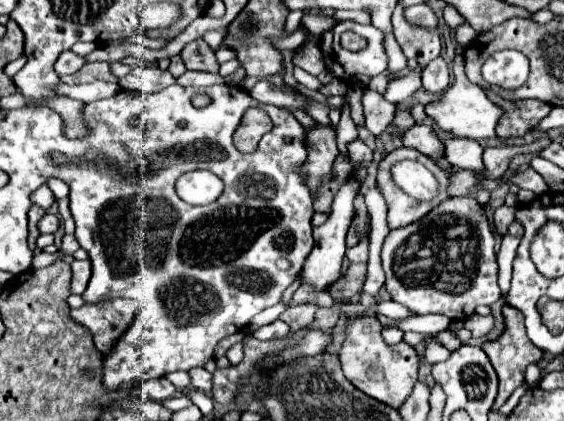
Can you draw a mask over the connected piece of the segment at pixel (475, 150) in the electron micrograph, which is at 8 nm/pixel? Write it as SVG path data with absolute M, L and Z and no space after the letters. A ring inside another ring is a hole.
M445 138L445 158L451 166L473 170L477 174L477 184L481 186L485 180L485 166L483 166L483 148L475 140L463 140L463 138Z

